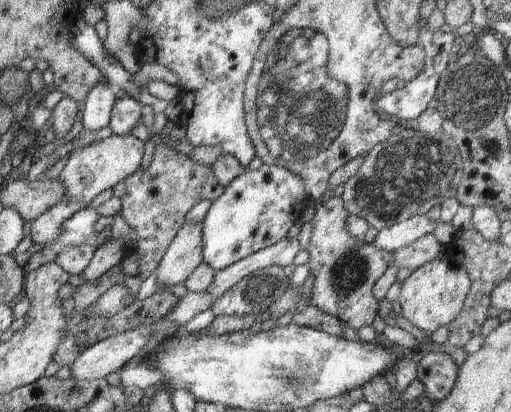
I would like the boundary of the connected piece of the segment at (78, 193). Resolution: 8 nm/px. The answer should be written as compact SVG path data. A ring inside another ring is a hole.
M132 134L127 136L112 135L110 138L93 142L88 147L82 147L72 152L70 163L61 170L57 177L65 186L65 196L59 204L49 208L31 224L31 240L42 246L53 242L59 236L59 228L65 220L72 218L77 212L88 208L94 198L109 188L129 178L139 170L145 146L143 140Z

